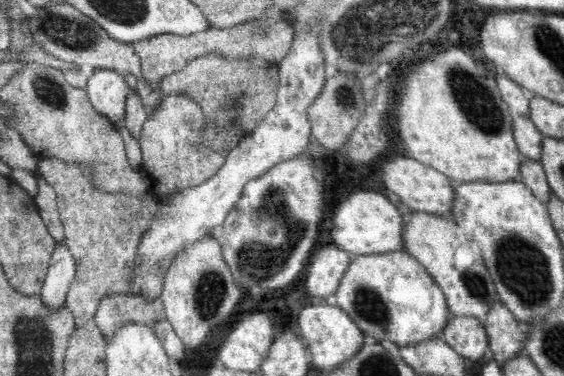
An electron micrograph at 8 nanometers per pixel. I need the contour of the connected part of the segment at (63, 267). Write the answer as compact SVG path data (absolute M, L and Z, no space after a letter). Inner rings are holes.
M65 242L56 245L40 298L45 307L57 312L66 305L66 296L76 277L77 264Z

